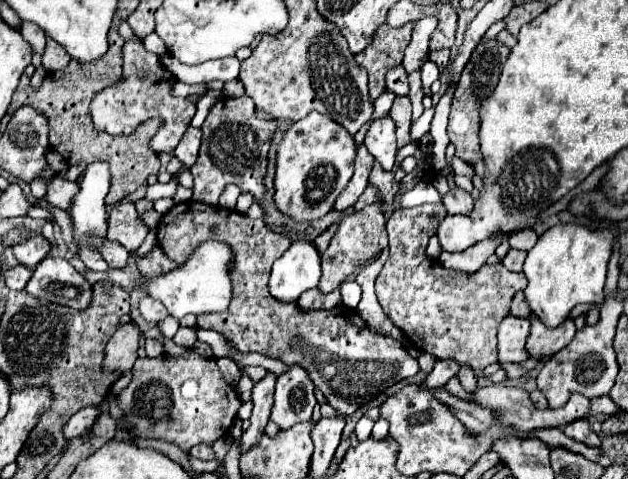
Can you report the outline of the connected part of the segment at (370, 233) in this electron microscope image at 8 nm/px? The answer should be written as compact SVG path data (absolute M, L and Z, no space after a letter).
M381 200L373 202L371 206L367 206L359 212L347 214L343 218L343 222L339 224L329 248L321 254L323 276L319 282L319 290L329 292L329 290L337 288L355 268L369 262L371 258L375 258L385 246L387 246L387 232L385 232L385 218L381 212Z

